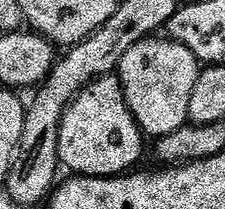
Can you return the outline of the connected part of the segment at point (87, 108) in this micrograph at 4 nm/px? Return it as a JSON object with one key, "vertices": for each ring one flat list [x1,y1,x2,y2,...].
{"vertices":[[118,75,103,76,92,80,67,107,59,131,59,163,64,169,68,168,68,173,77,176,121,176,130,173,136,167,134,164,142,158,143,140,145,134,139,129,123,96,123,83]]}

